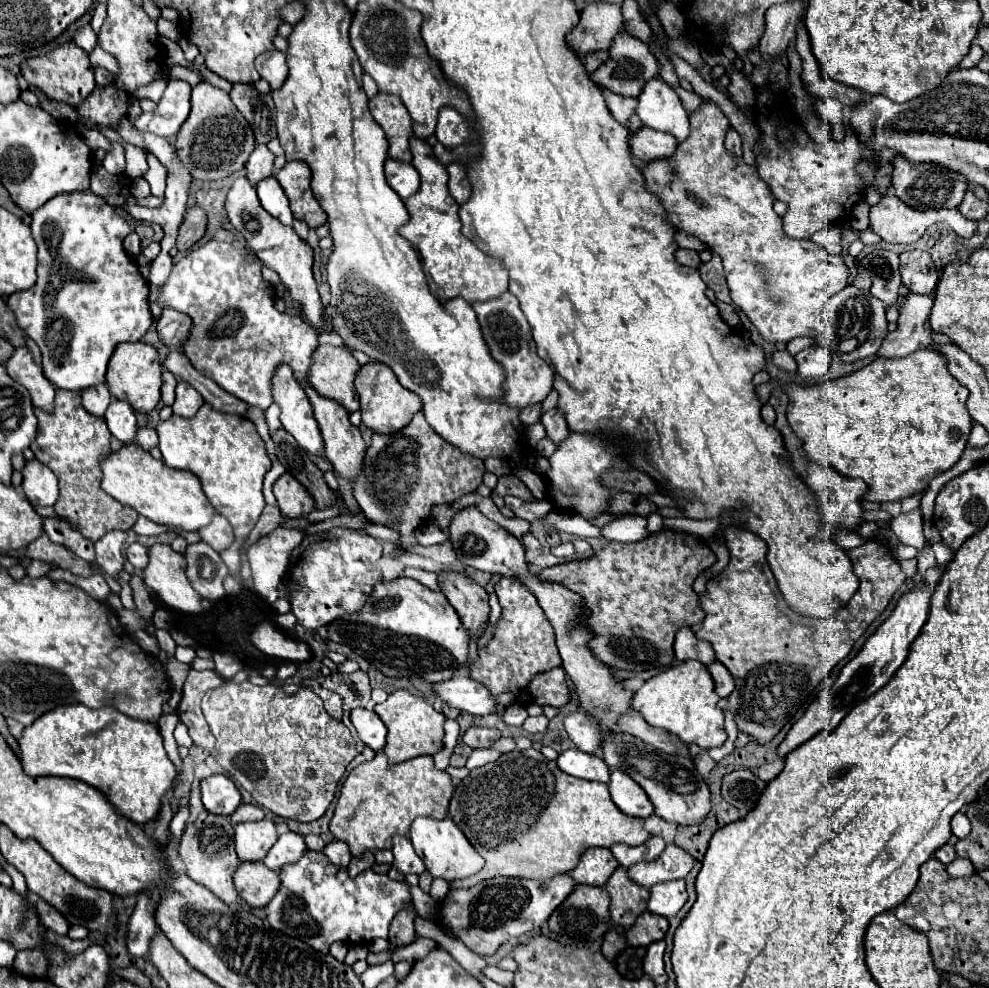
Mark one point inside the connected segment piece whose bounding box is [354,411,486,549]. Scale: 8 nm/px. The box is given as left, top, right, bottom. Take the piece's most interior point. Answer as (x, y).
(406, 474)

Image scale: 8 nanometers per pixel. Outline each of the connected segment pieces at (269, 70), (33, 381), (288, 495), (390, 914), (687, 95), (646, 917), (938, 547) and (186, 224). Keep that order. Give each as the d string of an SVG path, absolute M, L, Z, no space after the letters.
M266 51L256 57L256 71L260 73L262 79L268 81L270 89L276 91L284 85L288 77L288 65L286 65L286 55L282 51Z
M20 347L14 351L14 355L6 361L6 371L8 375L24 385L30 391L32 405L36 409L52 413L54 407L54 387L52 383L44 377L42 369L34 363L32 353L26 347Z
M284 473L274 483L274 495L276 495L282 515L286 515L286 517L296 519L296 517L308 515L314 509L312 495L308 495L308 491L288 473Z
M308 851L298 863L286 865L280 871L280 881L278 893L266 905L270 927L308 943L320 953L328 953L334 941L368 943L376 937L388 939L394 915L412 905L410 887L404 881L392 881L388 875L378 875L372 869L352 879L344 867L332 865L318 851Z
M676 85L674 91L676 91L678 97L682 99L682 105L684 105L684 109L686 109L688 113L694 113L694 111L704 103L704 97L700 97L700 95L694 93L694 91L686 91L686 89L682 89L680 85Z
M644 911L636 923L626 931L628 945L632 947L646 947L654 941L664 939L668 931L668 921L662 915L654 915L650 911Z
M942 541L934 543L934 545L932 545L932 549L934 549L934 555L936 555L938 565L946 565L946 563L954 557L954 551L952 551L946 543L942 543Z
M198 205L188 207L186 215L184 215L184 221L180 225L176 249L178 251L188 251L194 243L198 243L206 233L206 225L208 225L208 217L206 217L204 209L200 209Z

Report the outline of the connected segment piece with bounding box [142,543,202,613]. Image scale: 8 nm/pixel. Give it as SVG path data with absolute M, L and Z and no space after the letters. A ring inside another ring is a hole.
M156 543L148 549L150 561L142 571L144 583L170 607L182 613L200 613L202 597L186 579L186 559L170 545Z

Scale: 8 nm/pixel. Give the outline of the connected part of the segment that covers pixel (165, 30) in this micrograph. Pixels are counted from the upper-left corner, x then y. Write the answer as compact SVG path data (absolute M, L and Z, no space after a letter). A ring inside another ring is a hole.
M162 16L157 21L157 29L160 36L164 36L175 42L178 42L182 36L180 25L178 23L172 23Z

